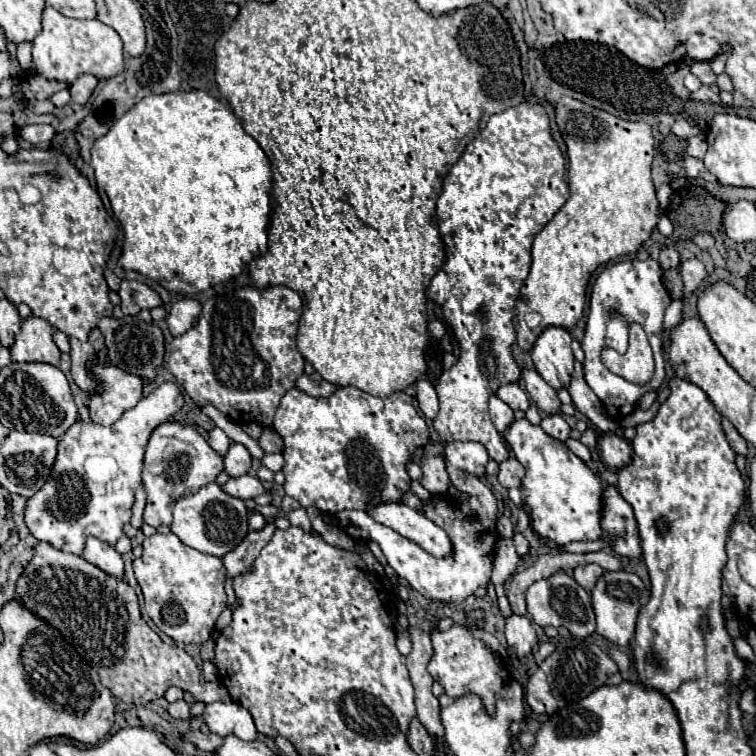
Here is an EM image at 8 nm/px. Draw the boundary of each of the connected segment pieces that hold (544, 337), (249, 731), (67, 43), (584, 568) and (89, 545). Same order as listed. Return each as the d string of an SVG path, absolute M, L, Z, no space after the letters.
M546 327L532 349L536 371L554 389L568 387L574 371L574 355L570 349L572 335L564 327Z
M214 701L204 707L202 713L204 723L208 729L216 735L236 735L242 741L254 741L258 731L254 727L252 715L240 707L238 703L224 703L224 701Z
M46 7L42 13L42 31L32 41L32 59L34 69L48 77L48 79L60 79L74 83L78 75L92 73L98 79L108 79L124 71L124 59L122 59L122 39L120 35L108 27L106 23L92 19L70 19L64 17L54 7Z
M594 563L578 565L578 567L574 569L574 579L576 579L586 591L590 591L590 589L594 587L596 579L598 579L602 573L604 573L604 569L602 569L600 565L594 565Z
M94 537L86 539L82 557L86 561L90 561L92 565L100 567L102 571L106 571L108 575L124 577L124 563L122 563L120 553L114 547L110 547L108 543L102 543L100 539L94 539Z

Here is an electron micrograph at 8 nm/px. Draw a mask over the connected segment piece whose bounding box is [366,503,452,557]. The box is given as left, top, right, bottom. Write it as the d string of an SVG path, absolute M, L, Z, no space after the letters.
M404 503L368 505L366 513L374 521L378 521L378 523L398 531L402 537L418 543L422 549L426 549L434 557L446 557L452 553L452 543L450 543L446 531L442 531L428 517L406 507Z

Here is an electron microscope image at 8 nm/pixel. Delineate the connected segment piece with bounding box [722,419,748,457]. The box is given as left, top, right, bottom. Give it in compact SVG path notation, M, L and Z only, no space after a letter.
M724 419L722 421L722 425L724 425L724 431L726 431L726 439L728 439L728 443L730 443L730 447L738 453L738 455L748 455L748 445L746 445L746 441L742 439L742 435L734 429L734 425L728 421L728 419Z

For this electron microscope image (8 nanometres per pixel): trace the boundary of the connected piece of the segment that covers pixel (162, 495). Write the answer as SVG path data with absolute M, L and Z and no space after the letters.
M166 421L158 425L150 441L146 445L146 457L144 457L144 471L142 471L142 483L146 489L146 511L144 511L144 523L152 527L170 525L172 523L172 505L176 499L196 493L206 483L216 481L216 477L224 471L224 459L220 453L216 453L208 441L198 433L194 425L182 425L176 421Z

